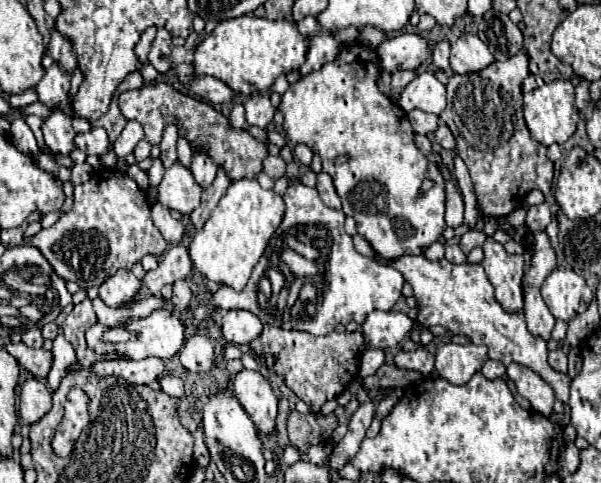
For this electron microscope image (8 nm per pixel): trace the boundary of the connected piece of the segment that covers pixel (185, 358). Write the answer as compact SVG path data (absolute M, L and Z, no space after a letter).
M191 336L179 352L181 364L189 372L207 372L213 364L213 344L207 336Z

